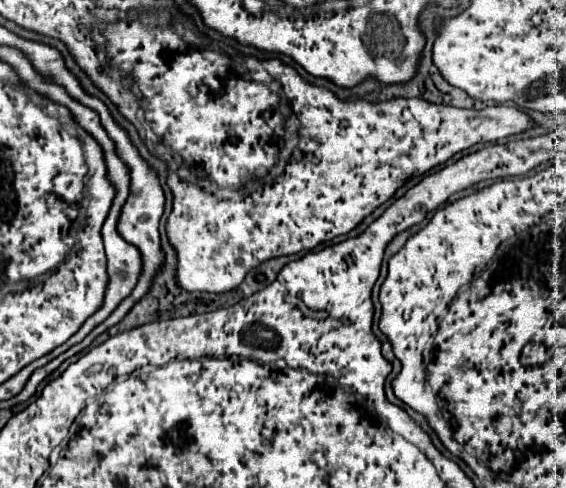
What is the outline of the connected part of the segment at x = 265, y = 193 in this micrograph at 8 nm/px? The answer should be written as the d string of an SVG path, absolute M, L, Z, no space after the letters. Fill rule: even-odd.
M278 58L262 62L268 62L267 71L280 71L281 94L290 100L294 114L300 116L298 152L308 150L308 156L314 156L316 162L304 162L304 156L298 156L298 162L294 160L282 166L282 174L276 174L272 186L256 184L250 194L244 192L236 200L218 200L216 196L182 182L176 170L168 170L168 186L174 194L174 204L172 214L166 220L166 234L178 258L176 282L186 292L222 294L234 290L252 268L270 258L312 250L320 242L348 234L380 204L390 200L408 178L424 176L434 166L444 164L456 152L474 144L496 142L532 126L532 120L514 106L466 110L446 104L430 104L420 98L394 98L384 102L368 102L364 98L340 100L328 88L308 84L292 66Z

